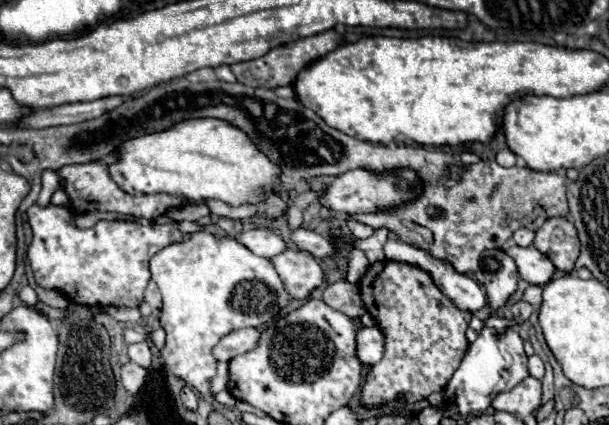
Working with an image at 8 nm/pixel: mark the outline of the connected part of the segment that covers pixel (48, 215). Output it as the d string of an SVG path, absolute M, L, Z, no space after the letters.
M54 203L48 207L32 205L28 209L28 223L34 233L28 259L38 285L56 289L72 303L90 307L118 307L118 303L138 307L150 281L150 257L166 245L184 239L176 223L142 225L138 221L98 221L92 229L78 229L70 207Z

